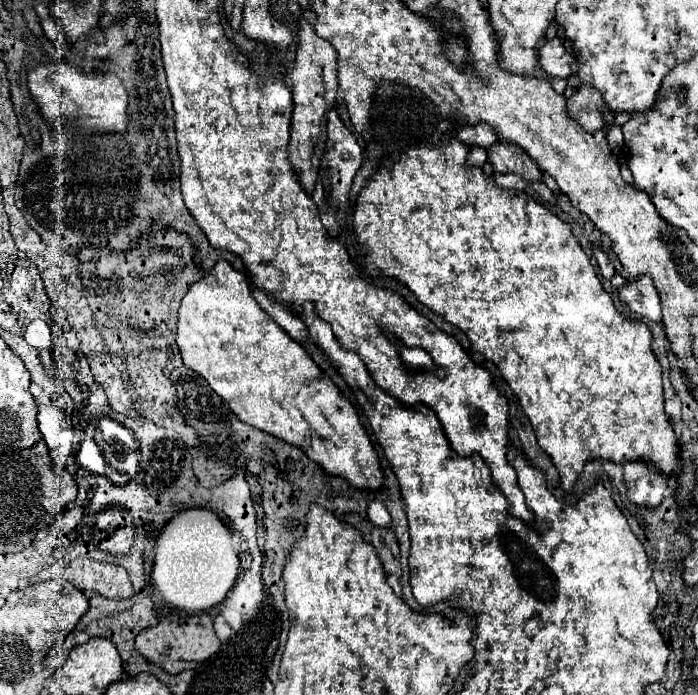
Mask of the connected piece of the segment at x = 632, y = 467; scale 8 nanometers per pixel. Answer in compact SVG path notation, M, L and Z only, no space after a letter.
M641 460L627 462L623 470L625 470L627 494L635 504L647 506L647 508L655 508L661 504L667 490L665 472L657 472L655 468L651 468Z

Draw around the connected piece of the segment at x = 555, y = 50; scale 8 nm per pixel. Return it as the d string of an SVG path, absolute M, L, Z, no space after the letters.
M555 36L541 48L541 68L555 78L567 78L573 72L571 54L561 38Z

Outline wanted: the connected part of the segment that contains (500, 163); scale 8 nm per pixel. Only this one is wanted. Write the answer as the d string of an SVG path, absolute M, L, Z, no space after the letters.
M493 144L487 148L489 162L493 164L493 170L499 174L517 174L527 182L541 182L543 174L537 170L537 164L529 160L529 154L521 152L521 148L513 148L509 144Z

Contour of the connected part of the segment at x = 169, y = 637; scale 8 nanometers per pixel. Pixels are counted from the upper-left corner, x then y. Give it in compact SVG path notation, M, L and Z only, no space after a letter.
M195 614L189 616L189 622L179 622L177 616L163 618L157 626L145 628L139 632L135 640L135 648L155 666L163 668L169 674L179 674L183 670L191 670L193 664L205 662L219 650L219 638L213 630L213 620L209 614Z

